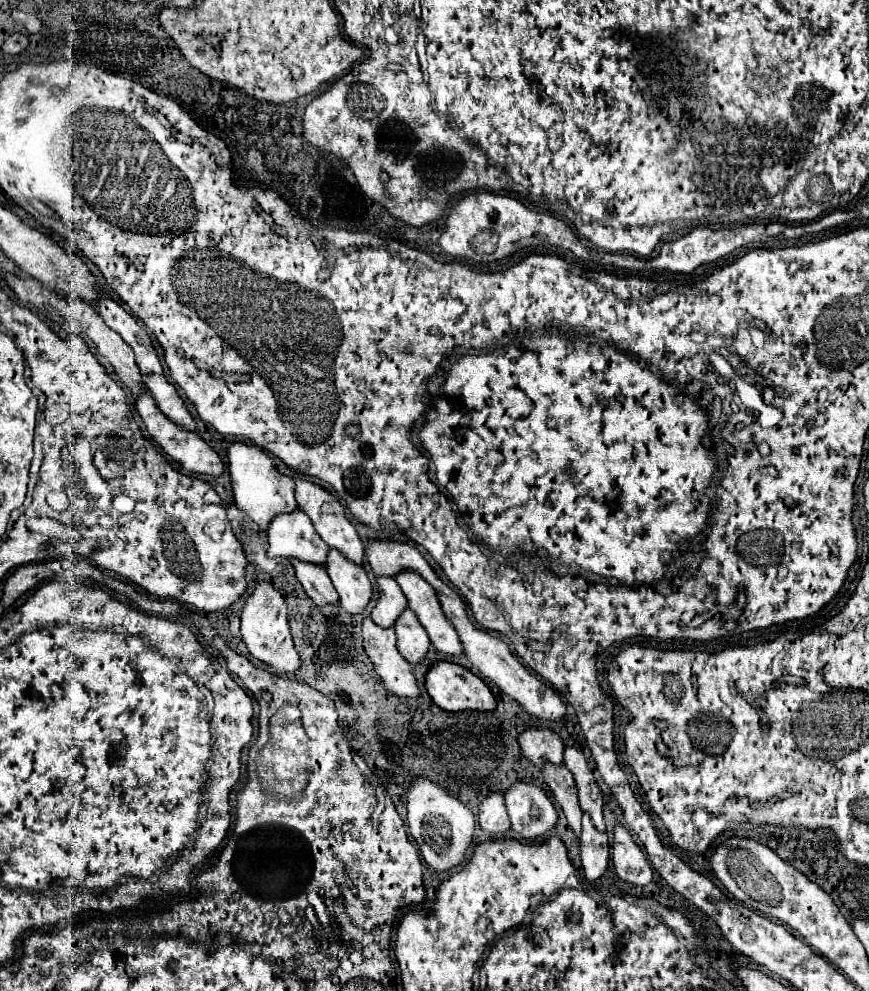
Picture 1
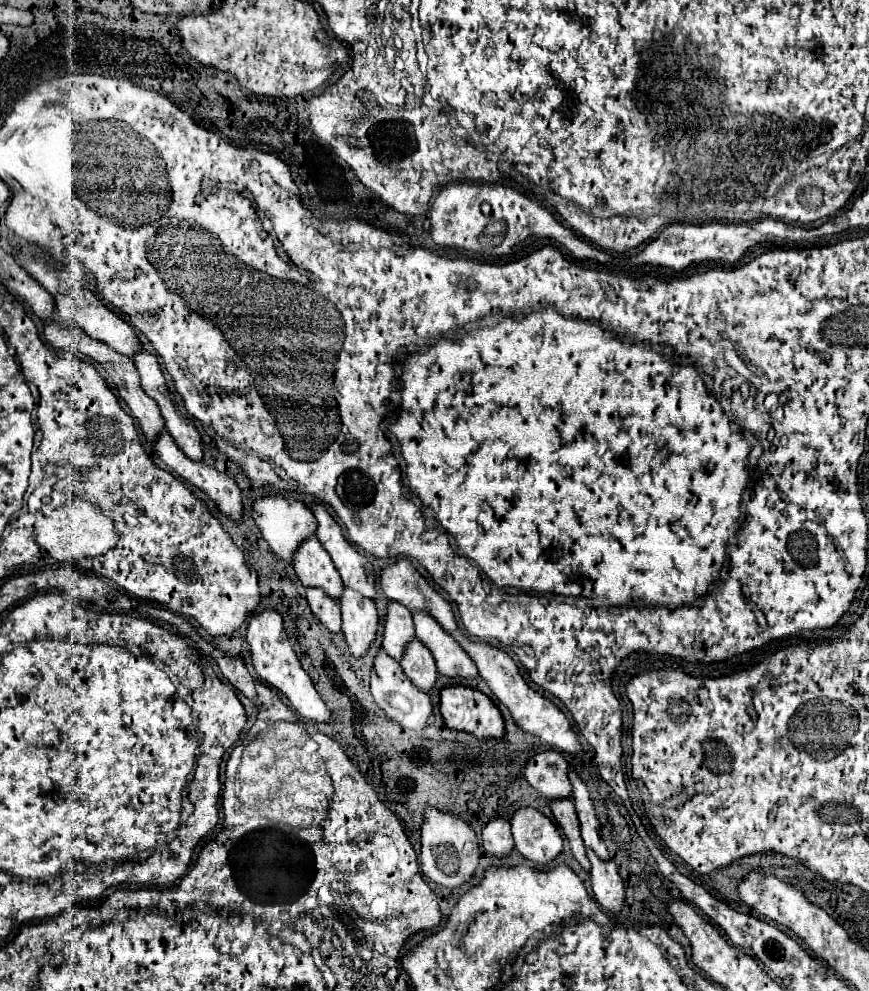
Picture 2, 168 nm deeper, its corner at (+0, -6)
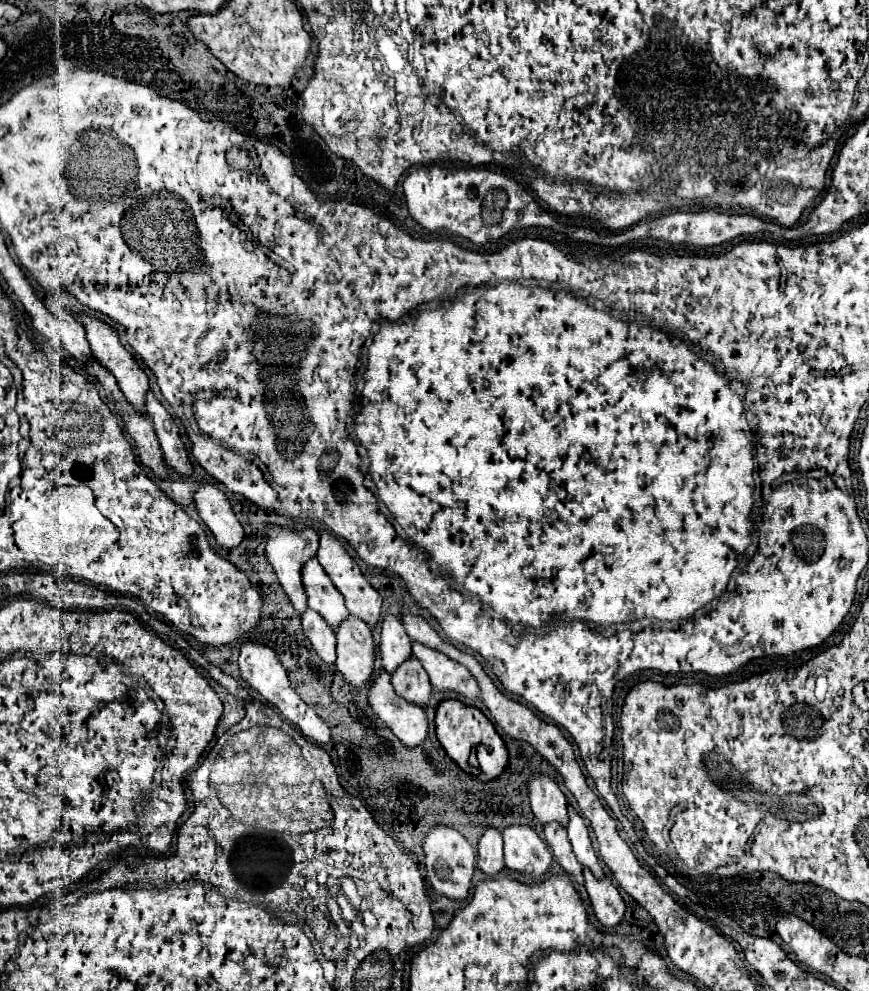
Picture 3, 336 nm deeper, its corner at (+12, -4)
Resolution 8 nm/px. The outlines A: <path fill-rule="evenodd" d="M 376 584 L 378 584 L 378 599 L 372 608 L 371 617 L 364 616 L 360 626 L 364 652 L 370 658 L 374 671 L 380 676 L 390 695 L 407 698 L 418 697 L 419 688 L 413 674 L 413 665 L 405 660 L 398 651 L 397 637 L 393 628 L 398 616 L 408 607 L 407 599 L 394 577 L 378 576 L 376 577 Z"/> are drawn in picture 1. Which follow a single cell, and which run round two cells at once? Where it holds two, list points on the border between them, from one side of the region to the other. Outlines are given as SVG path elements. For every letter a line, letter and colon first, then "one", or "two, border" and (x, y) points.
A: two, border (371, 617), (376, 624), (392, 627)

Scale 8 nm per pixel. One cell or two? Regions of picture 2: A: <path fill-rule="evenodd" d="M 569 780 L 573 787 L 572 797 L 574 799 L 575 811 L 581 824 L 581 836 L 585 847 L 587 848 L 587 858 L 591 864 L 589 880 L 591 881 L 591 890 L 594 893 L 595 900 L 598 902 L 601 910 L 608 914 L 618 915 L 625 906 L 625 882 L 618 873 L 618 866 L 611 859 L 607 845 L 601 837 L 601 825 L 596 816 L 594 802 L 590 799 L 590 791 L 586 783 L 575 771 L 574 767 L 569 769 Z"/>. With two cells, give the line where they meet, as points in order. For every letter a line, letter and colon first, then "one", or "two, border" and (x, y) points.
A: two, border (587, 849), (590, 848), (603, 861), (610, 859)

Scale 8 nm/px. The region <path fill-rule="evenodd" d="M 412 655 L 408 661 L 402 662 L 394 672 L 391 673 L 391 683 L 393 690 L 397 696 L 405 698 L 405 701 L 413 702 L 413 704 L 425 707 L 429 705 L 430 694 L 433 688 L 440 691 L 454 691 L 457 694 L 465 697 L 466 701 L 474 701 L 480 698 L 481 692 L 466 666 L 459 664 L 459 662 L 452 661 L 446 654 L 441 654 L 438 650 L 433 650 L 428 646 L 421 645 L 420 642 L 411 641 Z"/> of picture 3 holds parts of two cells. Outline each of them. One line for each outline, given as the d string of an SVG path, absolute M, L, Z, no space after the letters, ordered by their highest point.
M411 641L412 655L420 661L425 673L429 676L429 683L440 691L454 691L465 697L466 701L480 698L481 692L466 666L452 661L446 654L433 650L420 642Z
M415 657L402 662L391 673L391 683L397 696L405 698L405 701L425 707L429 705L430 694L433 686L429 683L429 676L425 673L420 661Z

